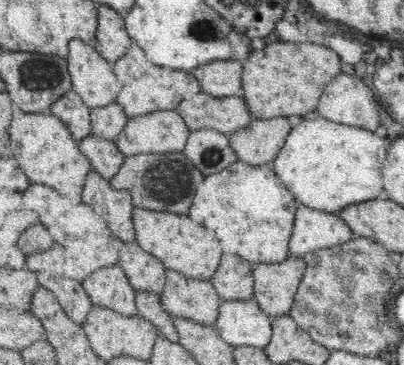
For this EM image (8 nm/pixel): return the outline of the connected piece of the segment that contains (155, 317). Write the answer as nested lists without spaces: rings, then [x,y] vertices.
[[[135,291],[135,293],[138,314],[150,321],[160,335],[174,343],[179,343],[178,331],[173,322],[174,317],[163,309],[160,294],[152,291]]]

